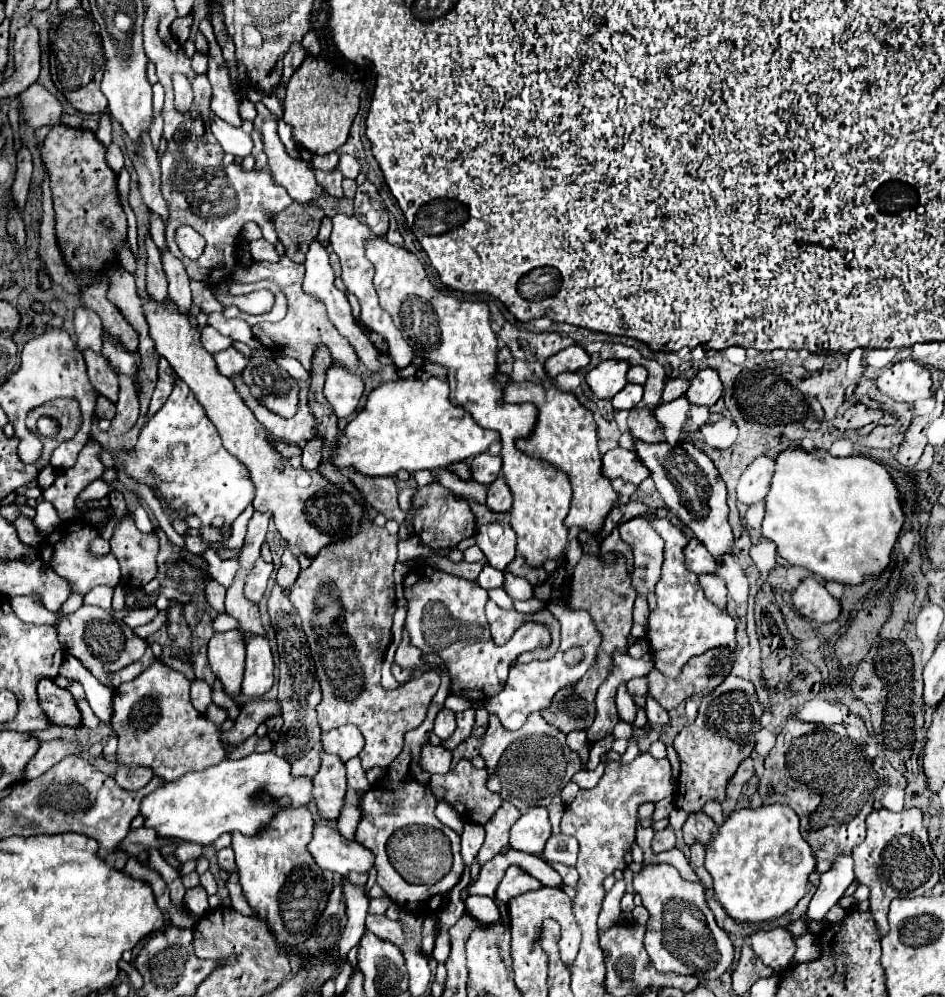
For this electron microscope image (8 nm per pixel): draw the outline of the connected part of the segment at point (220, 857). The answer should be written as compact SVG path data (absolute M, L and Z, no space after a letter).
M225 847L217 853L217 863L223 871L233 871L235 869L235 857L233 857L233 849Z

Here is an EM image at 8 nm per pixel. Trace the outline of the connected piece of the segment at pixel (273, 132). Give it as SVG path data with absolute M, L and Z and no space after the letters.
M261 101L256 103L255 106L257 111L255 129L259 129L261 135L263 135L265 153L267 153L269 167L271 167L271 173L273 173L275 183L279 183L281 187L285 187L287 193L291 195L291 199L295 199L295 201L299 201L299 203L309 203L309 201L315 201L317 197L325 195L325 193L323 193L323 187L315 181L315 173L313 173L313 169L309 167L309 163L303 161L303 159L291 157L291 155L287 153L287 149L283 147L283 143L279 141L279 135L277 135L277 123L279 118L273 115Z

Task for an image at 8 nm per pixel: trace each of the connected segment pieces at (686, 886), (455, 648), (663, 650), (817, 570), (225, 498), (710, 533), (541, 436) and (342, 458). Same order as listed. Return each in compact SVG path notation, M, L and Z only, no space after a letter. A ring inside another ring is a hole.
M649 865L635 875L633 887L649 911L643 945L657 971L695 975L699 981L703 981L719 979L727 969L731 969L735 959L733 941L717 925L711 909L707 907L703 893L705 887L701 883L681 879L677 869L671 865Z
M421 563L409 569L407 577L403 579L403 589L405 599L409 601L405 631L409 633L411 643L425 655L435 653L441 657L451 677L451 693L469 701L487 701L495 697L495 693L501 693L513 661L525 651L551 643L547 625L525 623L513 633L509 643L497 647L489 635L489 625L483 611L487 591L479 587L477 581L459 579Z
M645 513L641 517L647 517L647 521L651 521L651 527L663 537L665 541L665 561L663 561L663 575L661 581L657 583L657 611L651 613L649 617L649 631L647 631L647 641L655 659L655 669L659 669L661 673L665 673L667 677L677 677L681 667L695 655L705 653L711 647L719 647L719 645L733 645L735 643L735 621L731 619L731 615L723 609L717 609L705 595L703 589L699 589L699 579L695 573L691 573L685 567L685 557L683 557L683 549L687 547L689 539L669 521L669 517L659 519L653 513Z
M789 447L789 449L781 451L775 463L777 463L775 475L771 479L771 489L769 489L767 499L765 499L767 513L765 513L765 519L763 519L763 537L771 539L777 545L777 553L785 561L789 561L791 565L809 569L817 579L823 579L823 581L837 581L837 583L843 583L843 585L861 585L867 579L877 579L879 575L883 575L885 569L891 563L891 551L893 551L893 547L897 543L897 535L899 535L899 531L905 523L905 513L903 513L903 507L901 507L899 489L897 489L893 477L887 473L887 469L881 463L875 463L873 459L867 459L867 457L843 457L843 459L839 459L839 457L831 457L825 451L807 453L801 447Z
M175 379L173 383L173 391L169 395L169 399L165 401L165 405L155 413L155 417L143 427L143 431L139 433L139 441L135 445L133 451L129 453L119 453L119 461L115 461L105 449L101 453L101 461L105 467L115 467L119 463L125 465L127 473L135 479L139 479L141 483L149 485L149 487L157 487L161 491L161 495L169 501L169 507L183 519L185 515L197 515L201 520L203 528L209 529L207 532L201 532L200 535L206 543L217 542L216 538L219 538L219 528L214 528L212 531L211 524L213 519L219 515L219 513L229 513L229 535L231 535L231 525L233 521L241 515L241 511L253 501L253 495L255 495L255 485L251 483L249 479L249 471L247 467L237 459L233 457L223 445L221 445L221 437L217 433L217 429L213 429L209 417L205 415L203 407L199 405L199 401L195 399L195 395L191 393L191 389L181 381L181 379ZM149 469L155 473L153 477L149 475Z
M633 439L633 443L641 461L651 471L655 487L661 493L667 509L675 511L675 515L695 533L695 537L721 563L723 555L729 553L731 549L733 533L727 523L727 513L729 513L729 507L725 503L727 489L711 459L689 441L681 441L681 445L669 445L669 443L643 445L643 441Z
M509 381L503 389L505 401L529 401L537 407L537 423L529 437L517 441L517 449L523 449L529 457L537 461L545 461L551 467L563 471L569 477L573 499L571 511L565 517L567 527L581 527L589 533L597 533L603 527L603 521L609 509L617 501L617 491L613 491L611 481L603 477L601 469L601 453L597 447L597 425L589 409L585 409L573 393L559 391L557 387L543 387L543 383L527 381Z
M411 377L411 379L397 379L389 383L381 383L367 399L367 405L357 417L347 425L343 439L339 441L331 461L339 469L353 467L363 475L381 477L381 475L395 475L399 469L407 469L415 473L419 469L447 469L453 463L471 459L489 449L493 441L499 441L499 433L487 433L481 429L463 407L455 407L449 401L449 385L437 377L429 377L427 381Z

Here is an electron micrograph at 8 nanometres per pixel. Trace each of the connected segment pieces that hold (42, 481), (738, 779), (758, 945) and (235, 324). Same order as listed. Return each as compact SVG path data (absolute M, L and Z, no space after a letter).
M45 465L41 471L39 471L39 477L37 477L37 483L41 489L47 489L57 477L57 471L51 467L51 465Z
M747 759L747 761L743 761L743 763L739 765L739 769L737 769L737 773L733 775L731 783L735 783L735 785L745 785L753 775L755 775L755 771L753 771L753 759Z
M777 927L771 931L757 931L751 935L751 947L757 953L757 957L775 969L775 973L781 973L789 967L797 947L793 933L785 927Z
M211 313L207 323L215 327L221 335L227 335L235 341L243 341L249 347L261 347L261 343L251 335L251 327L243 319L225 319L223 313Z

